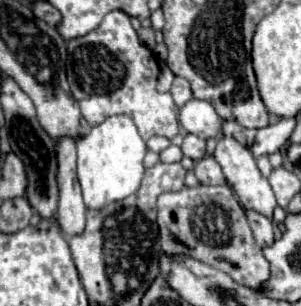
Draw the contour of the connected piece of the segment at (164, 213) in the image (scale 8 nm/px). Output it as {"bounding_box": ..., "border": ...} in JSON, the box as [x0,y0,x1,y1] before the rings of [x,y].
{"bounding_box":[158,185,270,289],"border":[[[198,185],[182,187],[176,193],[158,197],[158,227],[160,245],[168,255],[184,253],[228,273],[236,283],[258,289],[270,273],[262,249],[256,245],[248,227],[244,209],[228,185]]]}

